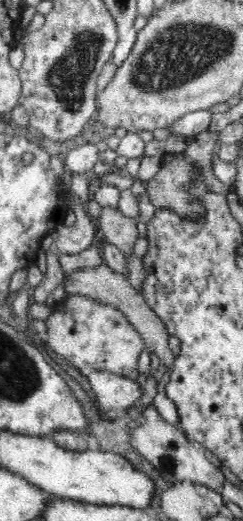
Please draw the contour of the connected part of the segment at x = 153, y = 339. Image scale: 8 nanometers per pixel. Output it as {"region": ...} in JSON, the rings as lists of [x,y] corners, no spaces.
{"region":[[[106,263],[98,267],[83,268],[74,273],[62,273],[62,283],[68,294],[87,295],[90,299],[101,300],[118,308],[138,330],[145,343],[145,350],[155,353],[167,368],[173,367],[175,359],[168,346],[168,330],[165,323],[155,314],[155,311],[146,303],[141,293],[122,274],[114,272]]]}

